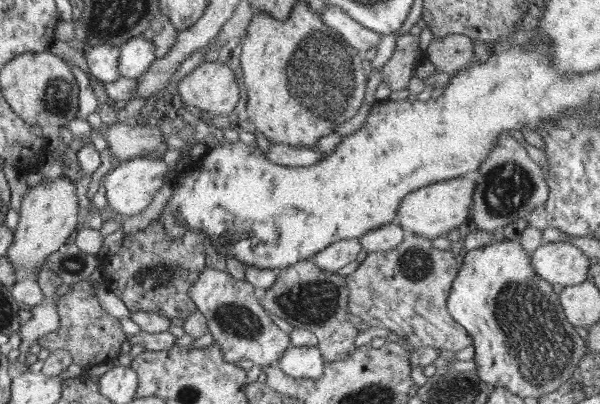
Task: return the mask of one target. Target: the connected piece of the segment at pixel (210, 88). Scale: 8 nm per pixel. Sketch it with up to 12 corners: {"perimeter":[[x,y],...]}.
{"perimeter":[[200,63],[178,84],[183,103],[230,115],[241,95],[224,64]]}

